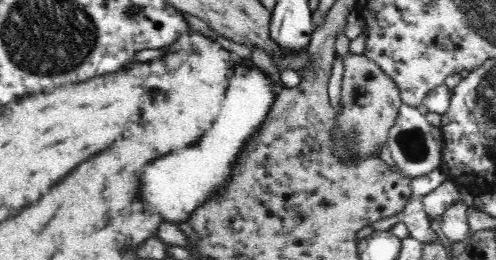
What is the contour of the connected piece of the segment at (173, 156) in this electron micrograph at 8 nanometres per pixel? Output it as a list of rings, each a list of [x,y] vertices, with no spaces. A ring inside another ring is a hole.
[[[240,69],[230,79],[230,89],[224,101],[224,109],[220,113],[214,131],[208,133],[198,147],[184,149],[178,153],[170,153],[170,157],[162,157],[150,165],[144,173],[144,199],[158,209],[168,222],[185,222],[190,214],[202,205],[209,195],[228,177],[235,154],[242,149],[243,141],[258,128],[258,124],[266,117],[270,104],[276,97],[275,84],[268,75],[258,69]]]

